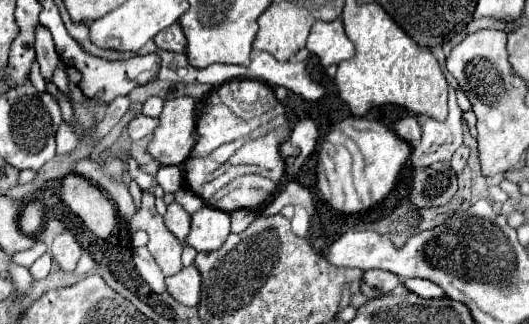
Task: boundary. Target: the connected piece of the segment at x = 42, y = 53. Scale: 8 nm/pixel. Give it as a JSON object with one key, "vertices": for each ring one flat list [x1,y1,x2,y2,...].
{"vertices":[[39,25,37,33,35,33,35,39,37,39,37,63,41,67,41,75,45,77,45,81,51,83,53,71,59,65,59,55,55,51,53,37,51,37,51,33,45,27]]}

